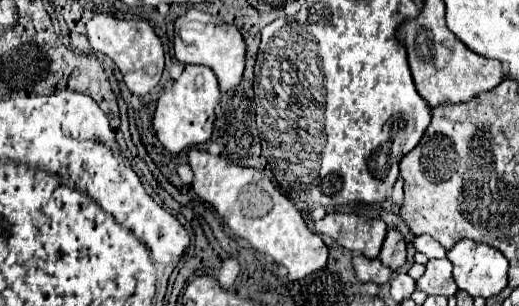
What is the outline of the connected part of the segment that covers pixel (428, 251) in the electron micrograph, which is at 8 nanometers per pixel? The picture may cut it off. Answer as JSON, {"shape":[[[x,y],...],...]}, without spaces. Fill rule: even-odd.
{"shape":[[[419,235],[417,239],[413,239],[413,247],[415,247],[419,253],[427,255],[429,259],[431,259],[431,257],[445,257],[445,253],[447,253],[433,237],[427,237],[427,235]]]}

